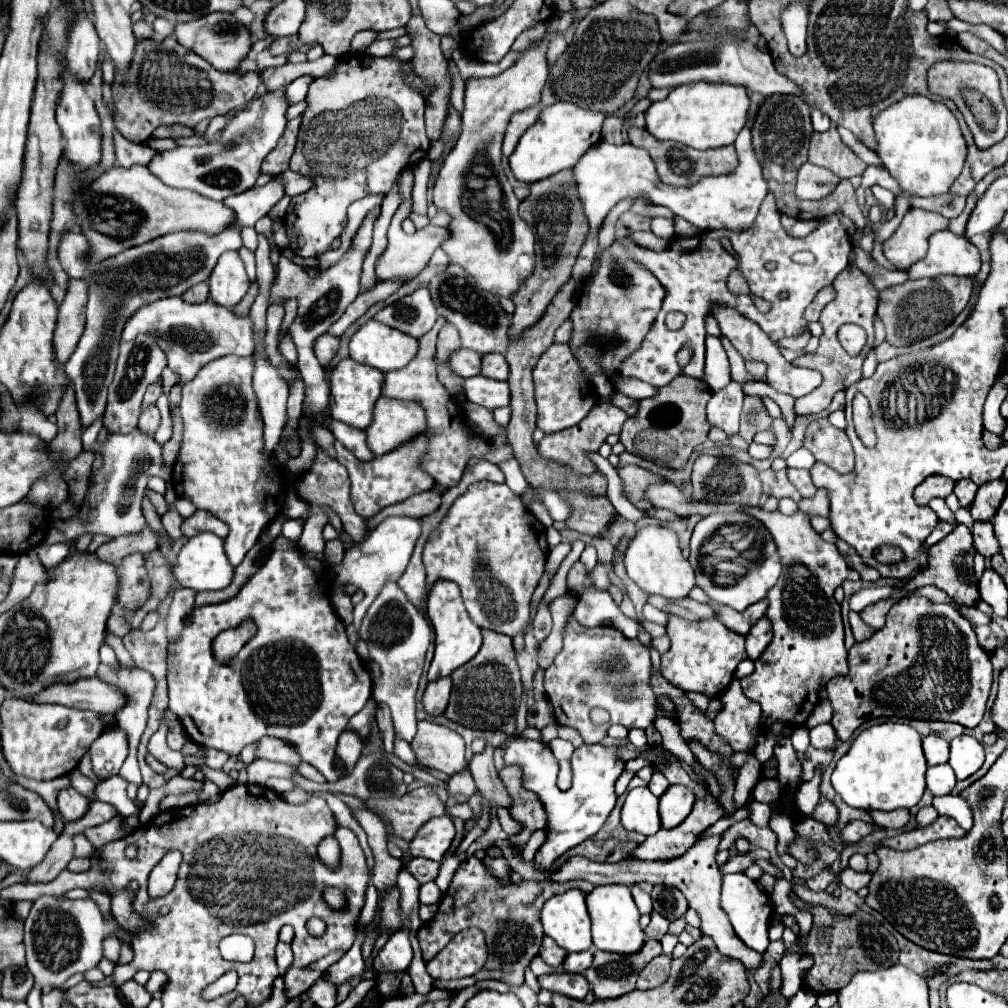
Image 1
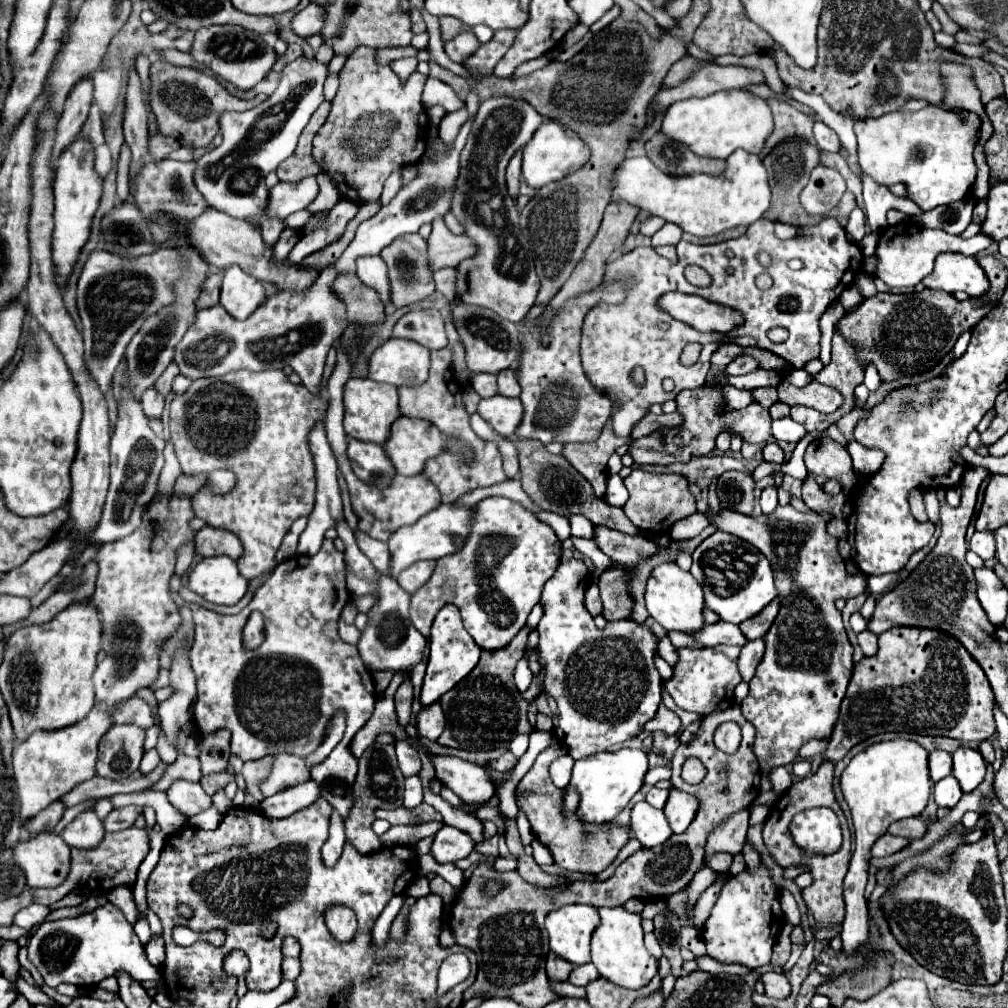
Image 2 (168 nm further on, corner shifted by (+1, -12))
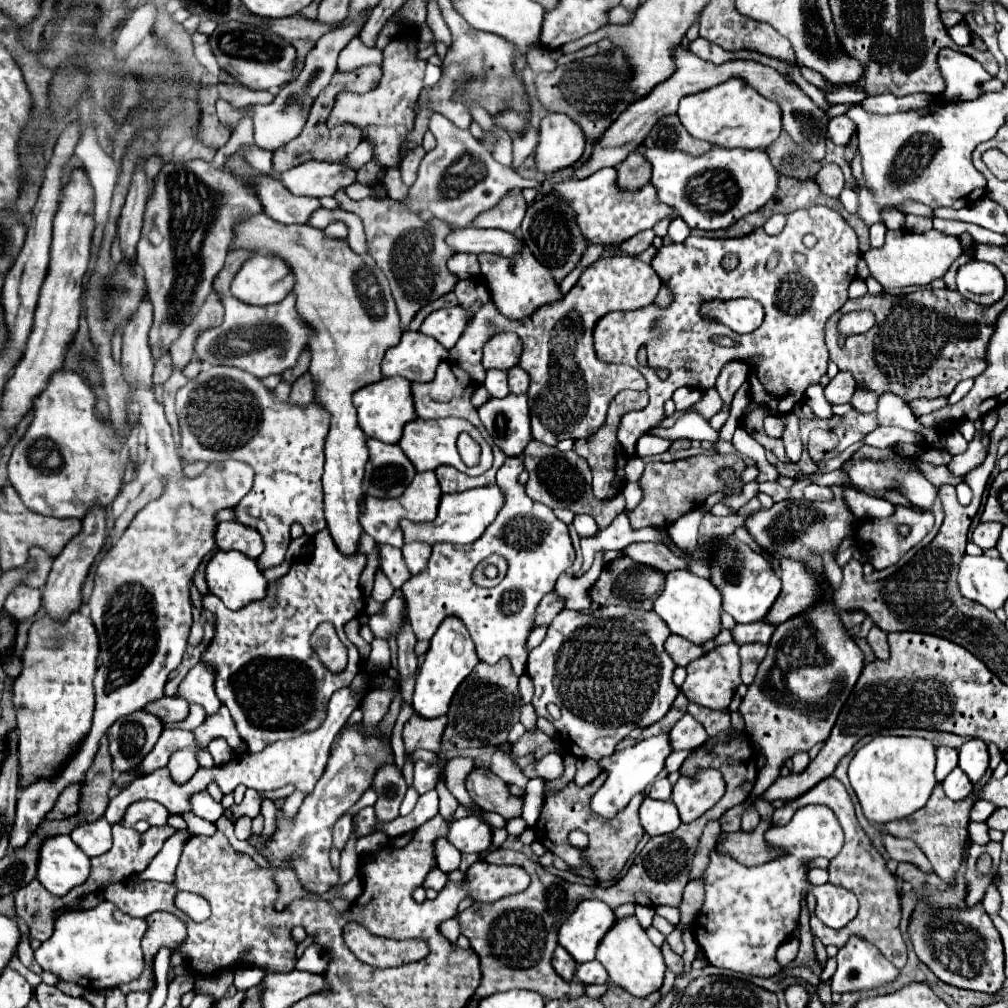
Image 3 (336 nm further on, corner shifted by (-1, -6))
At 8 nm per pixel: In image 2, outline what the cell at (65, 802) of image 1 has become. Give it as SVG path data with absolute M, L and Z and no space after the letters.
M82 812L78 814L60 834L64 842L72 848L96 848L100 840L104 838L106 830L102 826L102 820L94 812Z

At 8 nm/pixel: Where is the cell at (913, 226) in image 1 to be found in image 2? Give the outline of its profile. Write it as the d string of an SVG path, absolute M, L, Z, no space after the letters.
M896 224L886 228L880 234L878 246L876 246L876 278L880 278L886 286L890 288L906 288L906 286L916 286L924 280L934 270L934 260L942 252L956 252L964 256L976 256L980 250L986 250L994 240L984 234L976 234L968 240L962 240L960 236L952 236L940 230L930 230L918 224Z

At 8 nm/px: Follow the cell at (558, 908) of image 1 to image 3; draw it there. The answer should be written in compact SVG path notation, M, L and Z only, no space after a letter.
M582 900L576 910L562 922L558 944L578 962L594 960L594 952L602 934L610 930L616 916L602 900Z

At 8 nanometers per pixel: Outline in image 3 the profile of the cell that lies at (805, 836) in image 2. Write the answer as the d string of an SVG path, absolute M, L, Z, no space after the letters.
M810 804L800 808L794 818L786 824L786 826L772 826L766 834L764 834L766 842L770 846L780 846L784 850L782 856L762 864L762 866L754 866L754 868L746 868L738 862L734 862L728 856L718 854L716 850L710 854L710 864L704 872L704 880L706 880L706 900L704 906L700 910L700 918L696 924L696 942L700 946L700 950L704 952L704 956L708 958L708 962L712 966L718 968L728 968L740 974L750 974L750 976L772 976L776 974L780 968L774 960L778 946L794 932L796 924L798 924L798 916L800 916L800 898L802 898L802 890L812 892L820 904L818 904L818 918L830 926L830 928L842 928L846 926L858 912L858 900L854 898L852 892L838 888L838 886L816 886L812 888L806 882L806 864L812 858L824 856L824 858L834 858L842 846L844 846L844 830L836 818L836 814L824 806L824 804Z

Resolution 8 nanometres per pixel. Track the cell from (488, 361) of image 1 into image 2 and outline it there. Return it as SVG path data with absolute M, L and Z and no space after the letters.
M502 370L498 374L498 394L508 396L508 398L518 398L520 396L520 384L516 380L516 372L514 370Z

